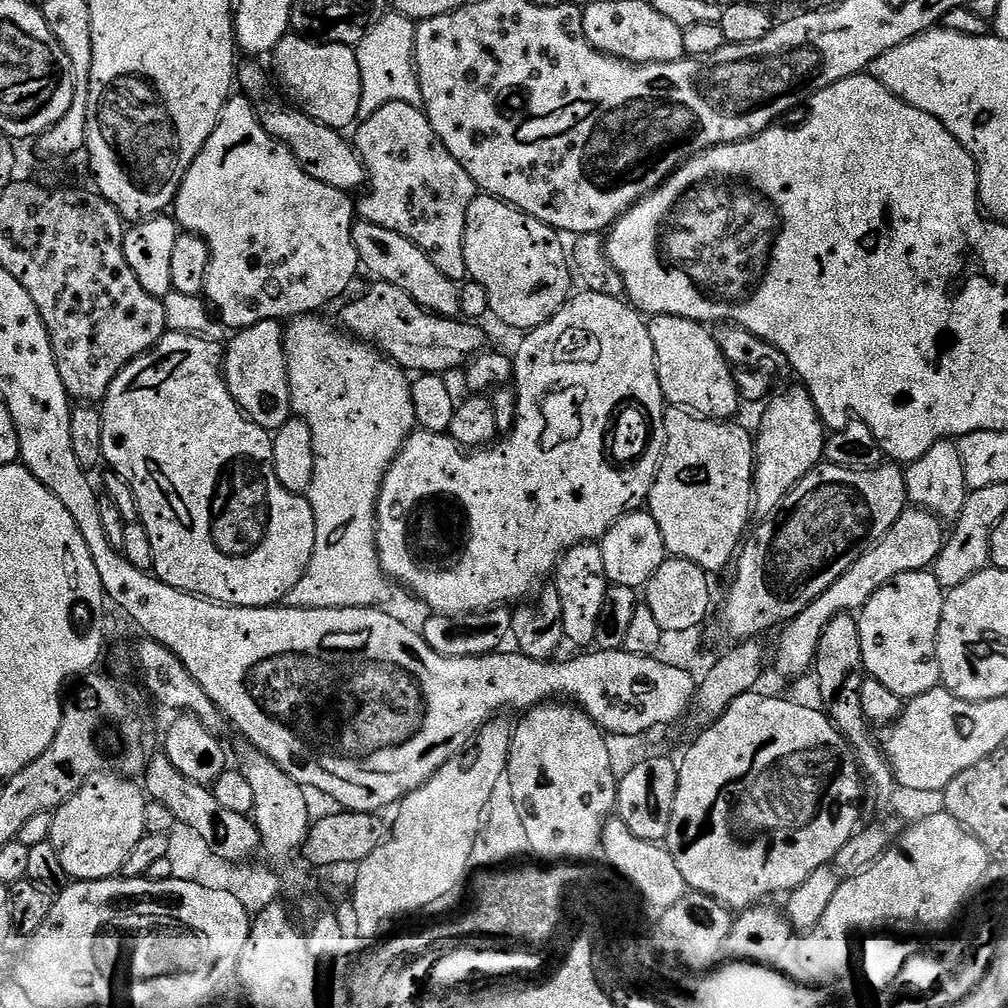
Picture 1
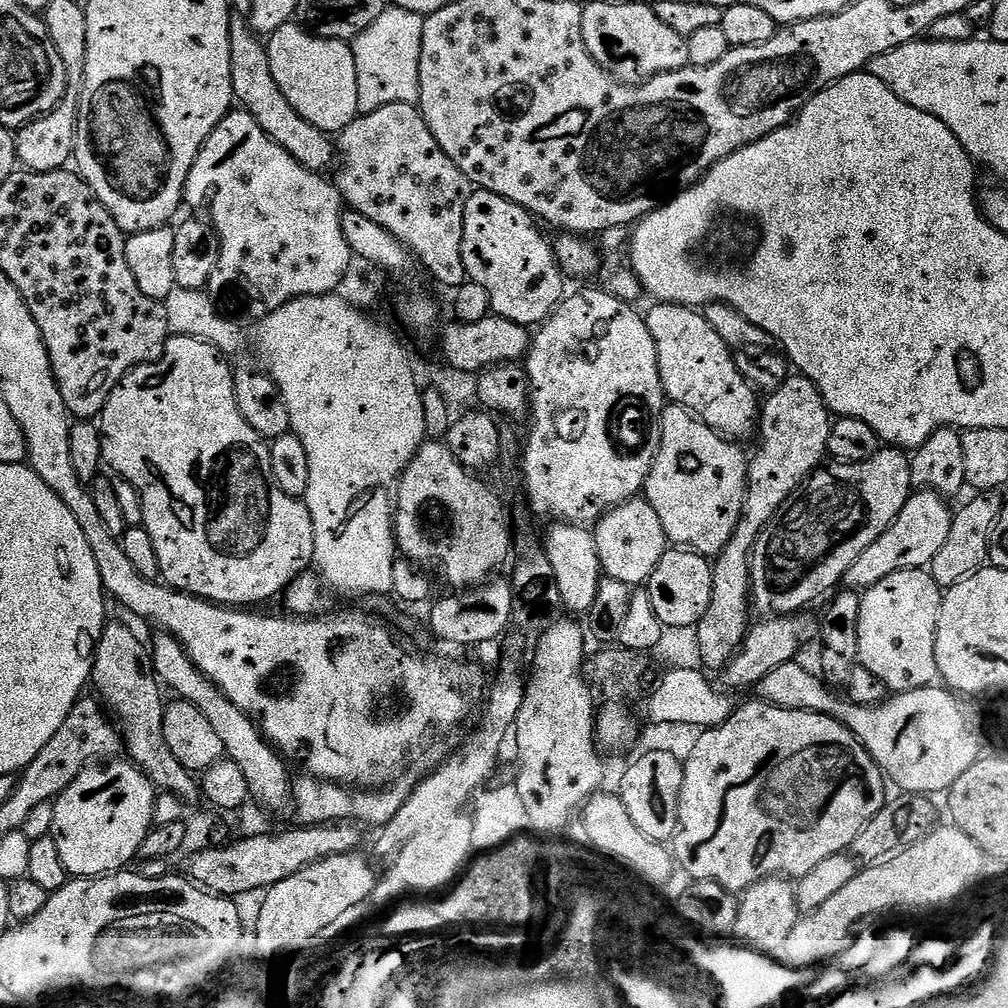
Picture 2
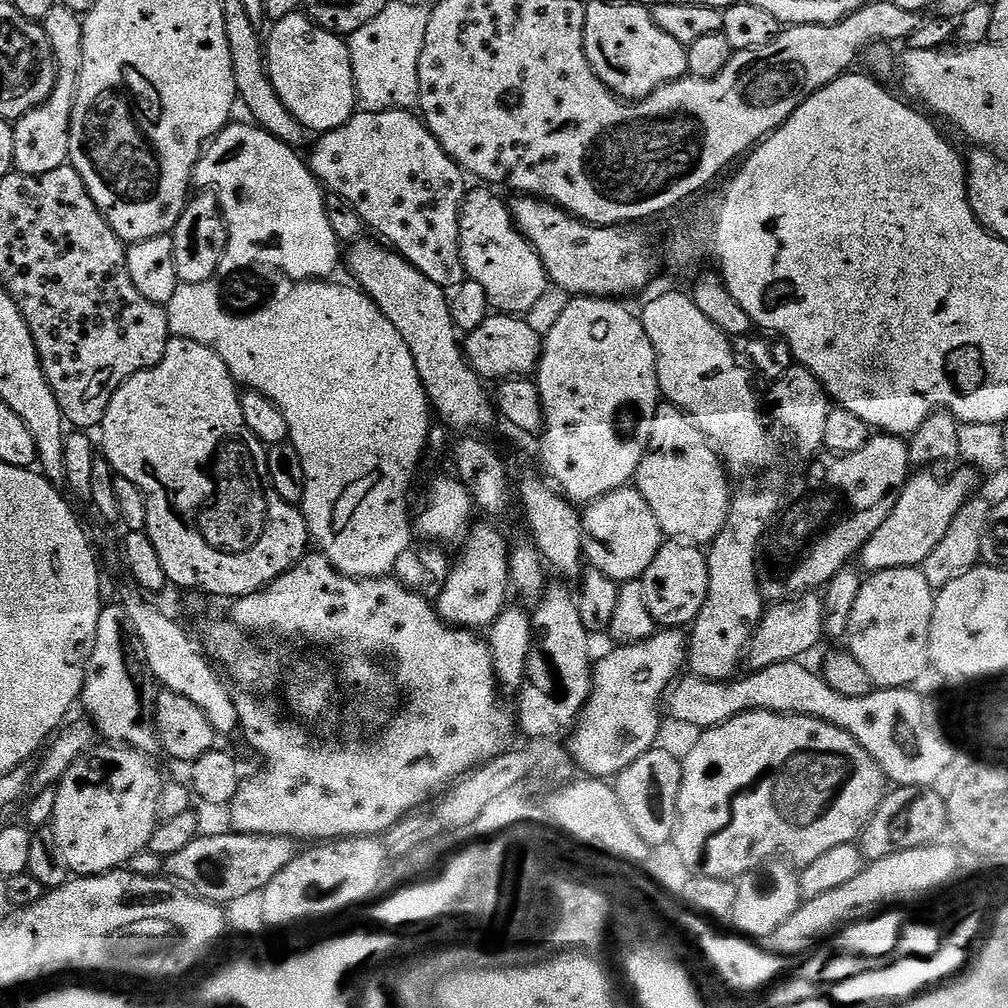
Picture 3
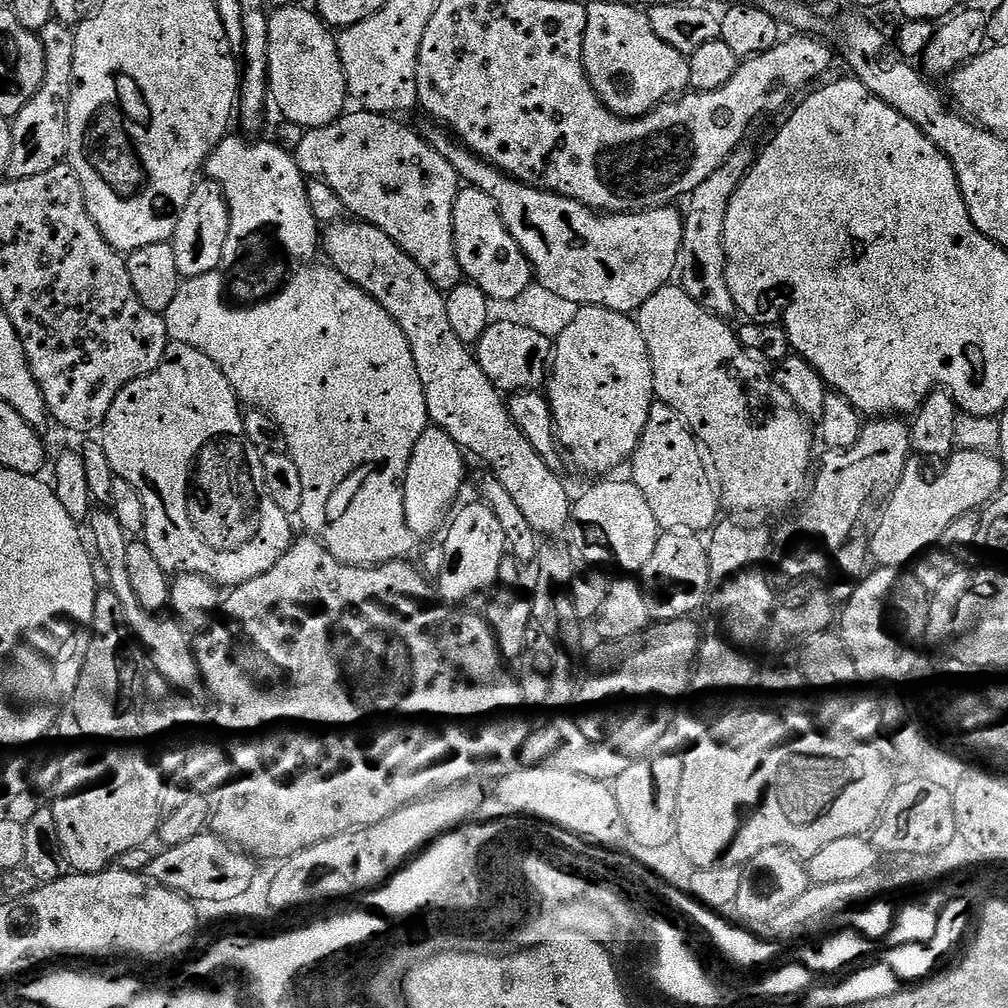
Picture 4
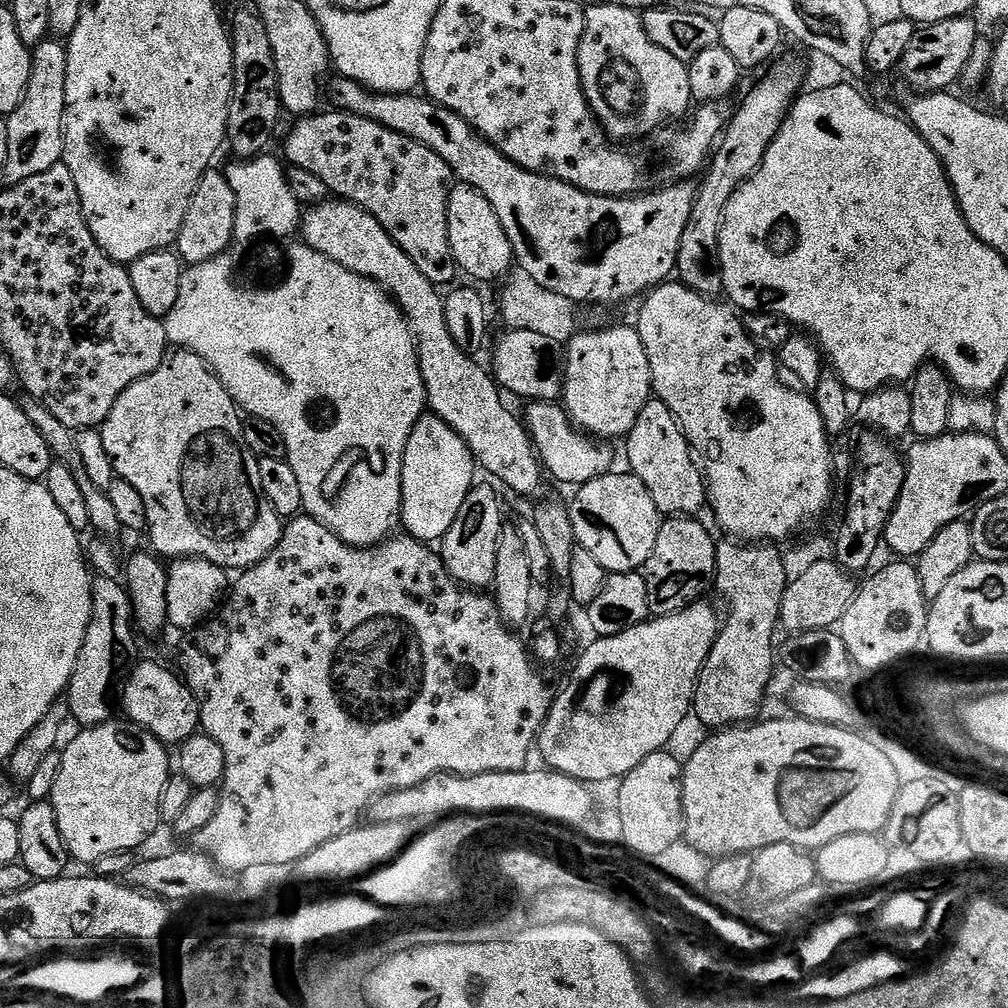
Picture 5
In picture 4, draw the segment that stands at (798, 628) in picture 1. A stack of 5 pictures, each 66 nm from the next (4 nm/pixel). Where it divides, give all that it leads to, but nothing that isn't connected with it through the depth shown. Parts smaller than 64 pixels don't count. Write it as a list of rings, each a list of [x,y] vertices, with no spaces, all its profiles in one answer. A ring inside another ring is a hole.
[[[960,448],[943,461],[944,469],[935,476],[927,459],[909,459],[902,478],[891,489],[892,497],[870,535],[872,559],[886,568],[903,569],[943,541],[954,518],[976,512],[1001,495],[1006,470],[992,452]]]

